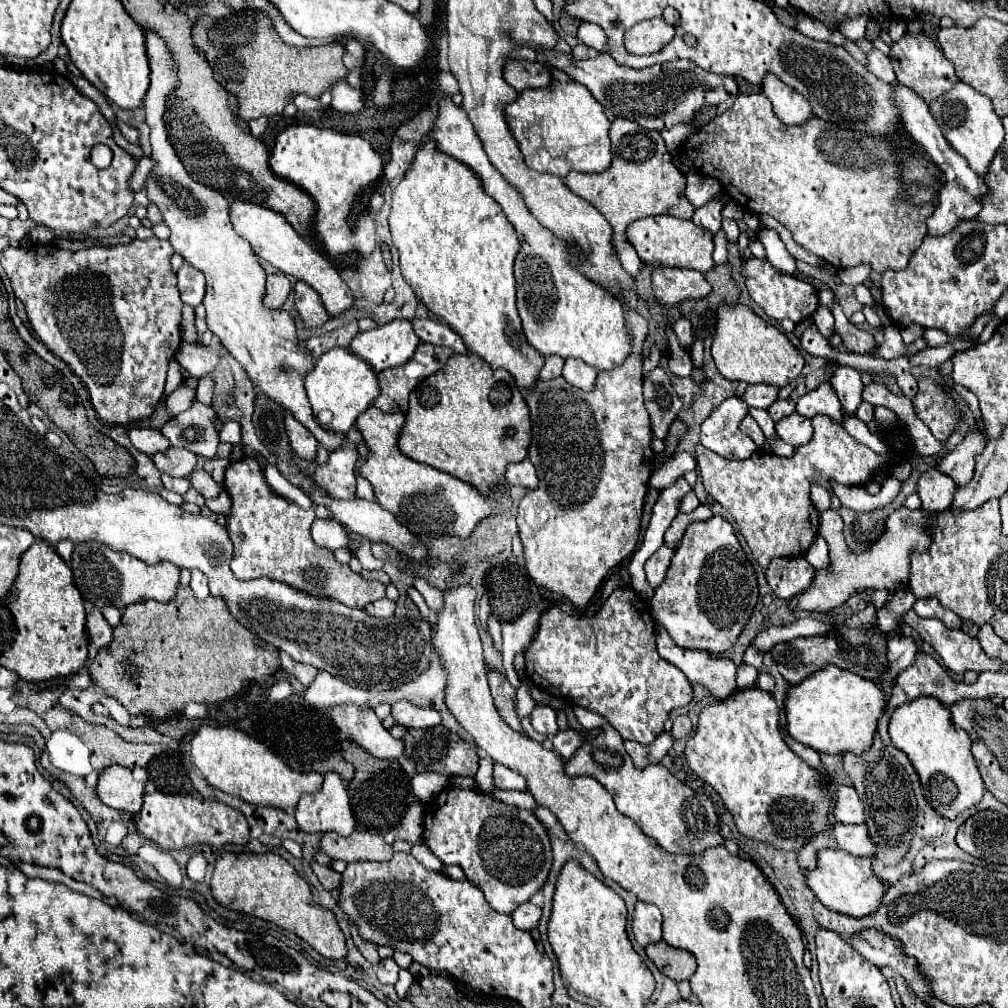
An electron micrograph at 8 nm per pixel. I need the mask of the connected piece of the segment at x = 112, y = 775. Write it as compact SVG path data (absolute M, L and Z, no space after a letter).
M114 763L100 771L96 793L104 805L136 815L142 807L144 783L134 781L130 769Z

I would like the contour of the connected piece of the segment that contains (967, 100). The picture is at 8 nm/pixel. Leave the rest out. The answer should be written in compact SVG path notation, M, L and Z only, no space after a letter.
M958 81L954 85L954 91L944 93L940 99L930 103L930 113L936 119L936 123L942 127L944 137L950 141L950 145L970 163L970 167L978 175L988 173L988 165L994 159L998 147L1004 141L1004 127L1000 117L994 113L992 103L986 95L978 93L970 85Z

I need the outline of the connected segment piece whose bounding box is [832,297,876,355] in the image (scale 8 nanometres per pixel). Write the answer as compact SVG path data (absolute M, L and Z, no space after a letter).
M834 297L832 313L834 313L834 319L836 319L836 323L834 323L834 333L838 333L838 335L842 337L842 343L844 343L844 347L846 347L848 351L868 355L868 353L876 347L874 337L872 337L868 331L858 329L858 327L854 327L852 323L848 323L848 319L846 319L846 315L844 315L844 311L842 311L842 307L840 307L840 303L836 301L836 297Z

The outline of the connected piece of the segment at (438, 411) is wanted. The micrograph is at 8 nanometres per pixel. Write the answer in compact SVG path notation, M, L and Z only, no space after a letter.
M476 353L452 355L440 371L422 379L418 387L414 387L414 391L410 393L410 407L404 417L404 427L398 437L398 449L406 457L466 481L468 485L476 487L484 497L488 497L492 489L506 481L504 473L508 463L518 463L526 459L528 445L530 413L520 389L514 385L514 379L508 371L492 369Z

